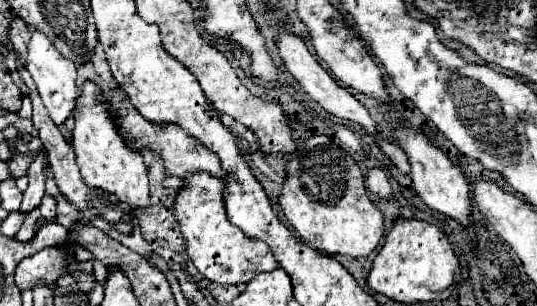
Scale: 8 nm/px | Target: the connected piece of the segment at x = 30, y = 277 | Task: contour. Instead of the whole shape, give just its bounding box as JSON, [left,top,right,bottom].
[16,247,68,289]

